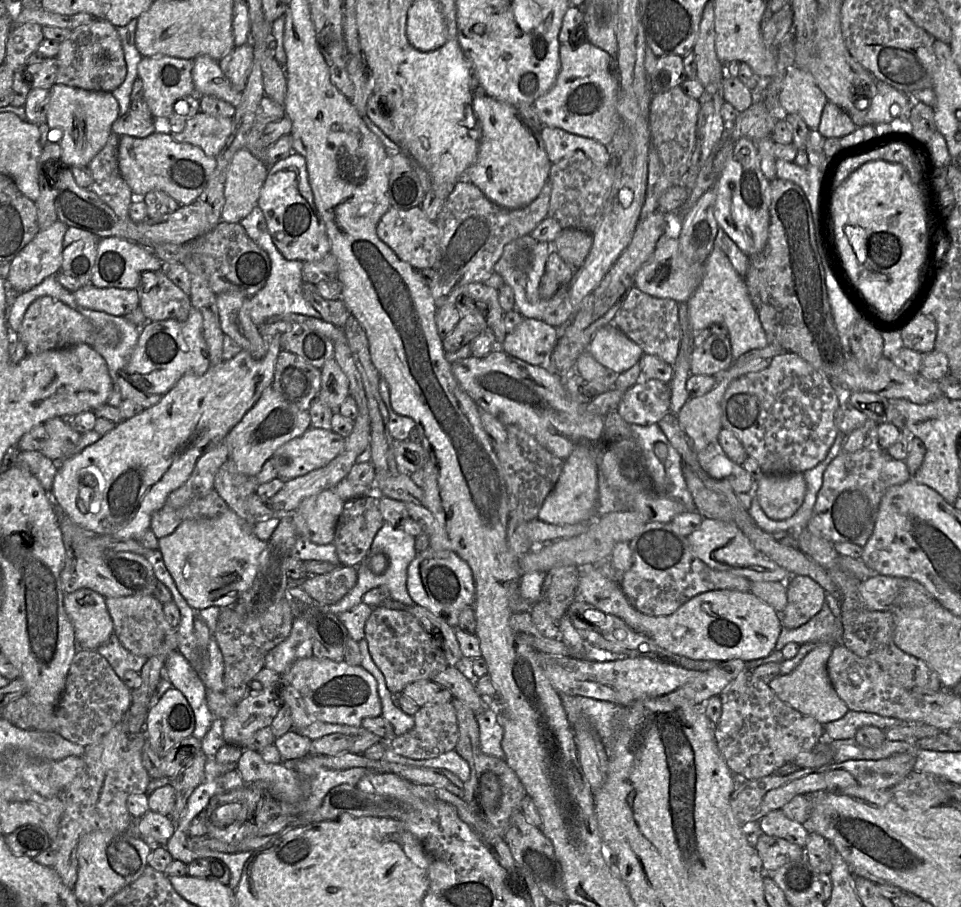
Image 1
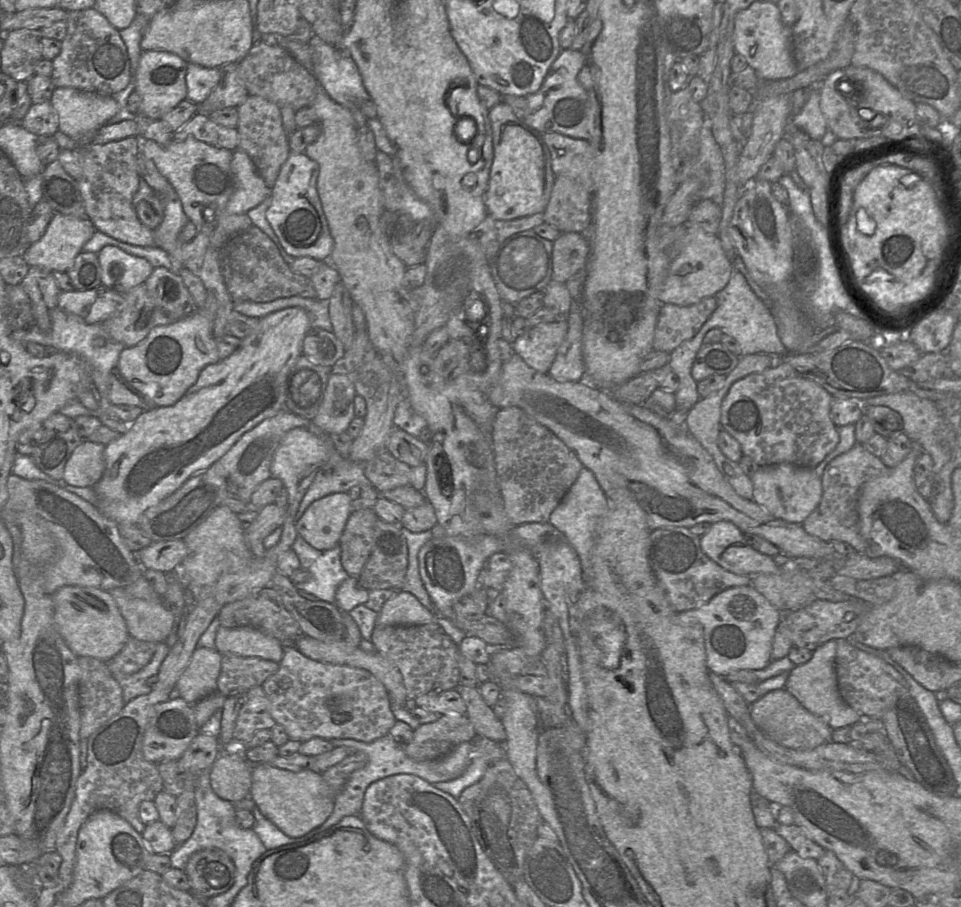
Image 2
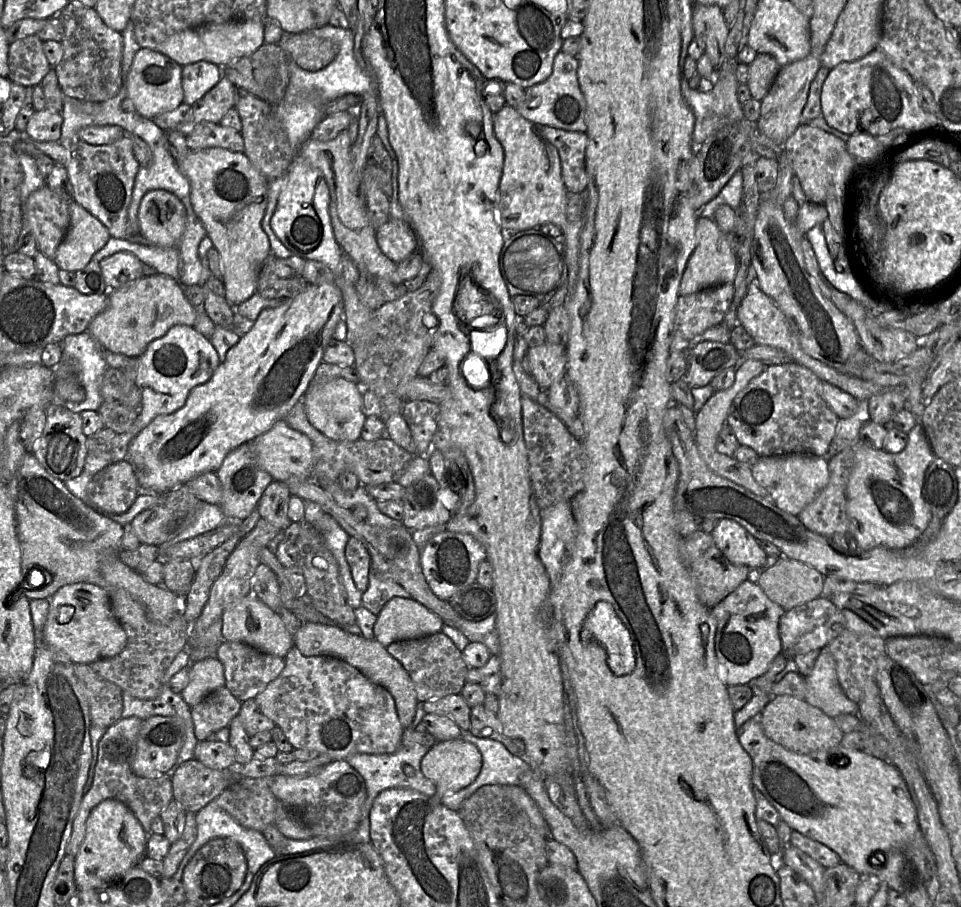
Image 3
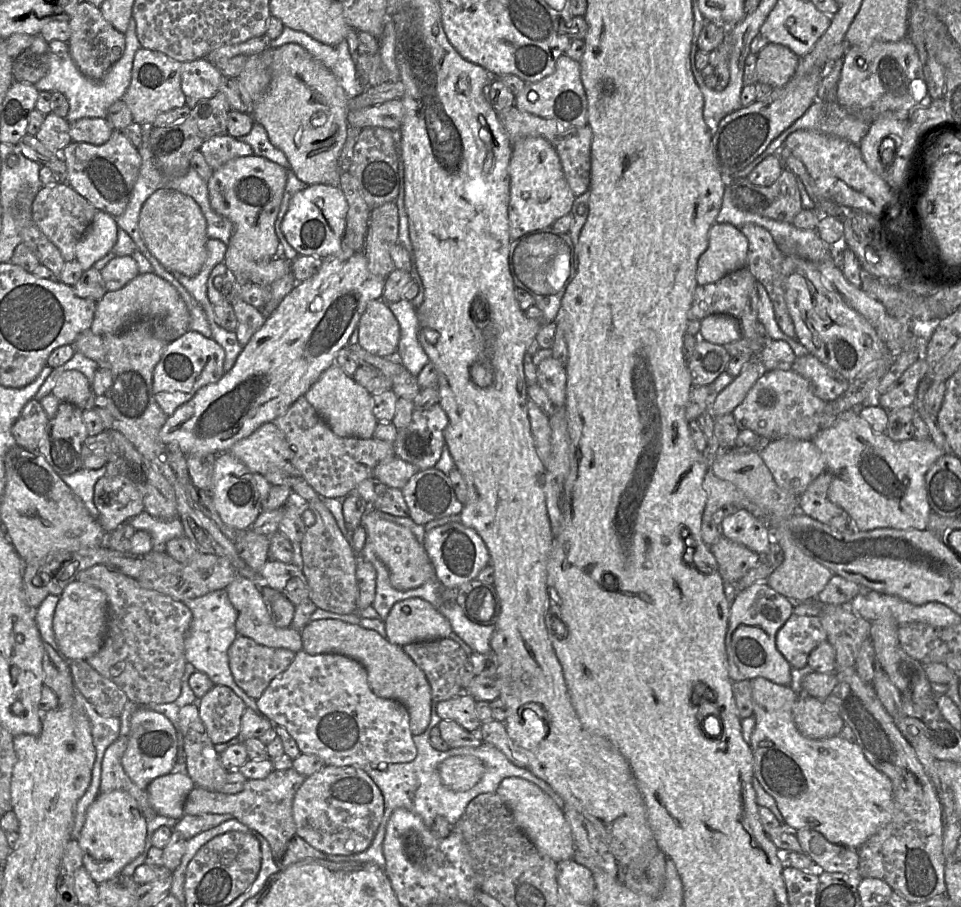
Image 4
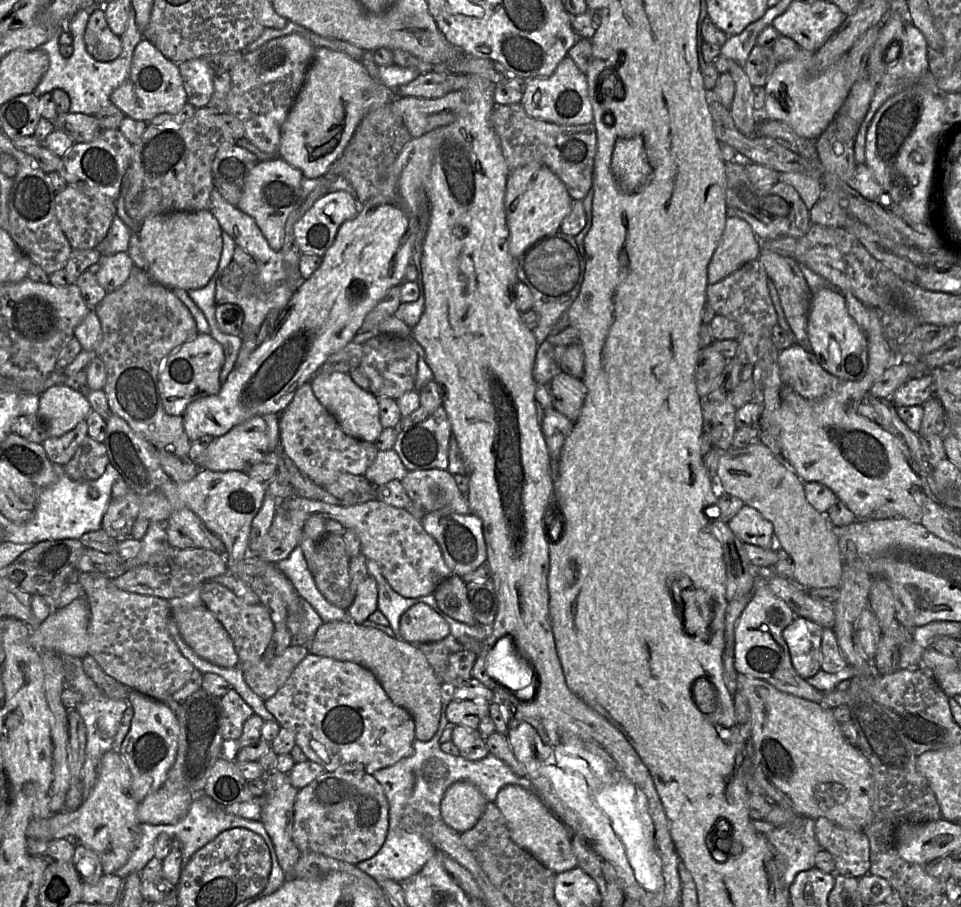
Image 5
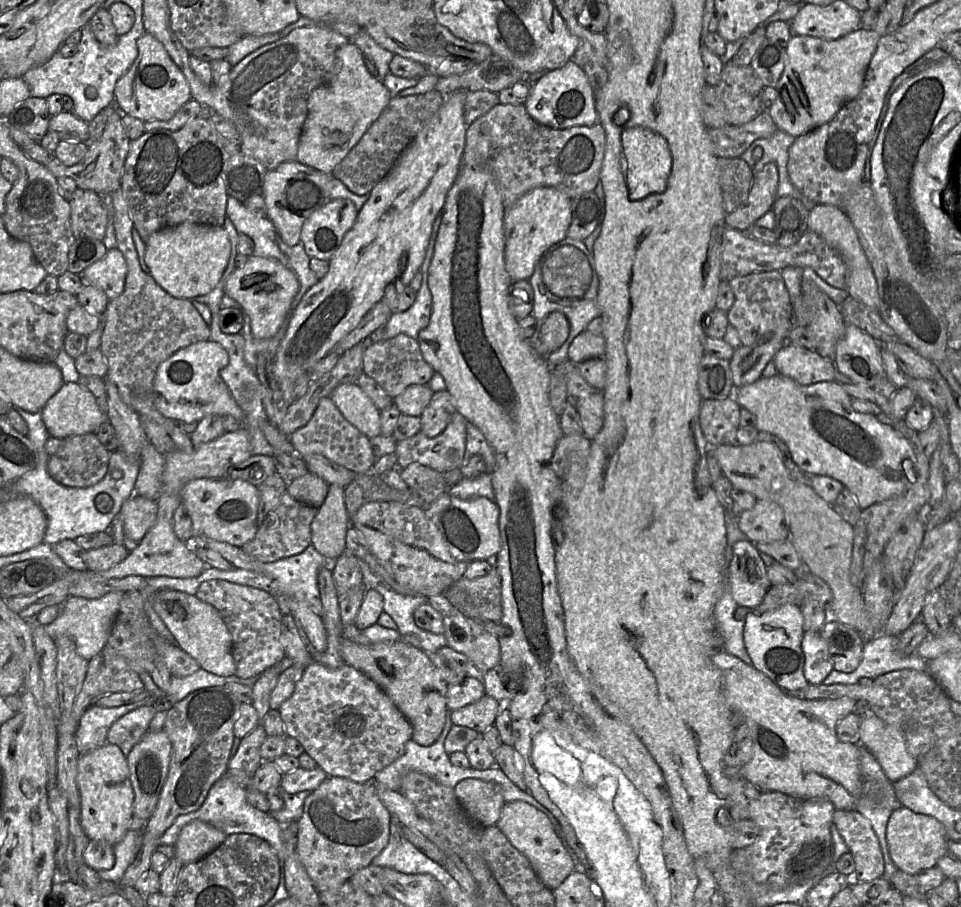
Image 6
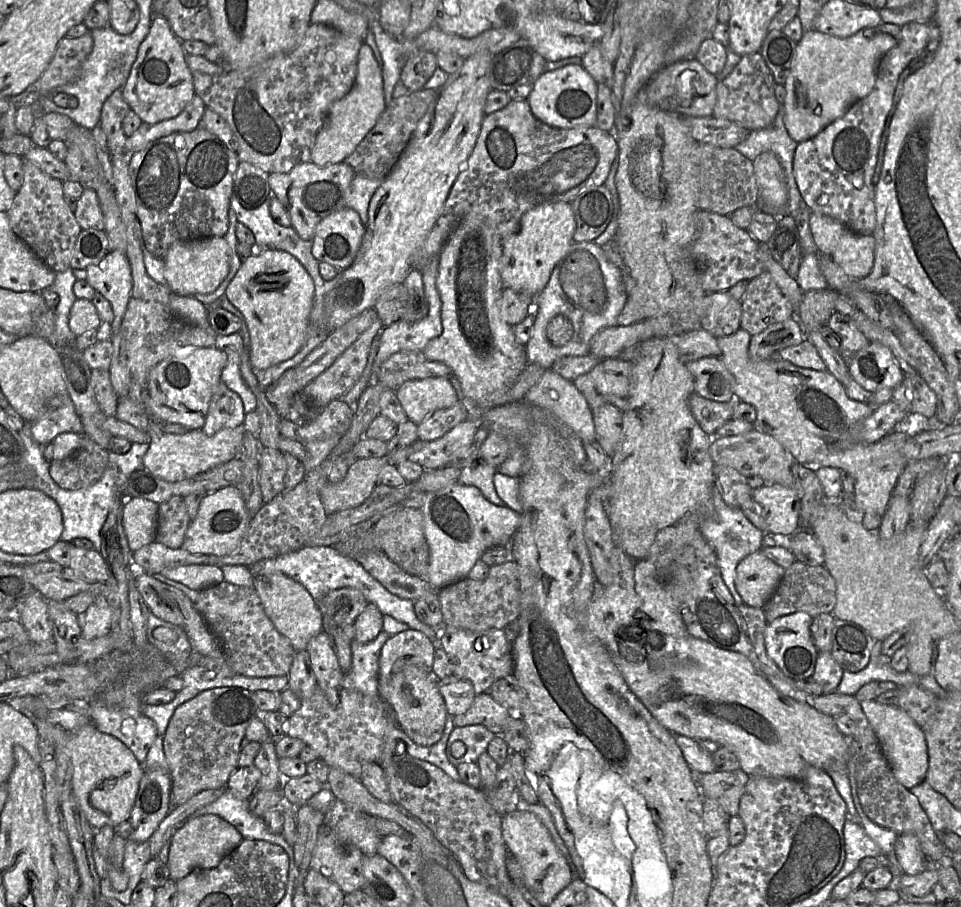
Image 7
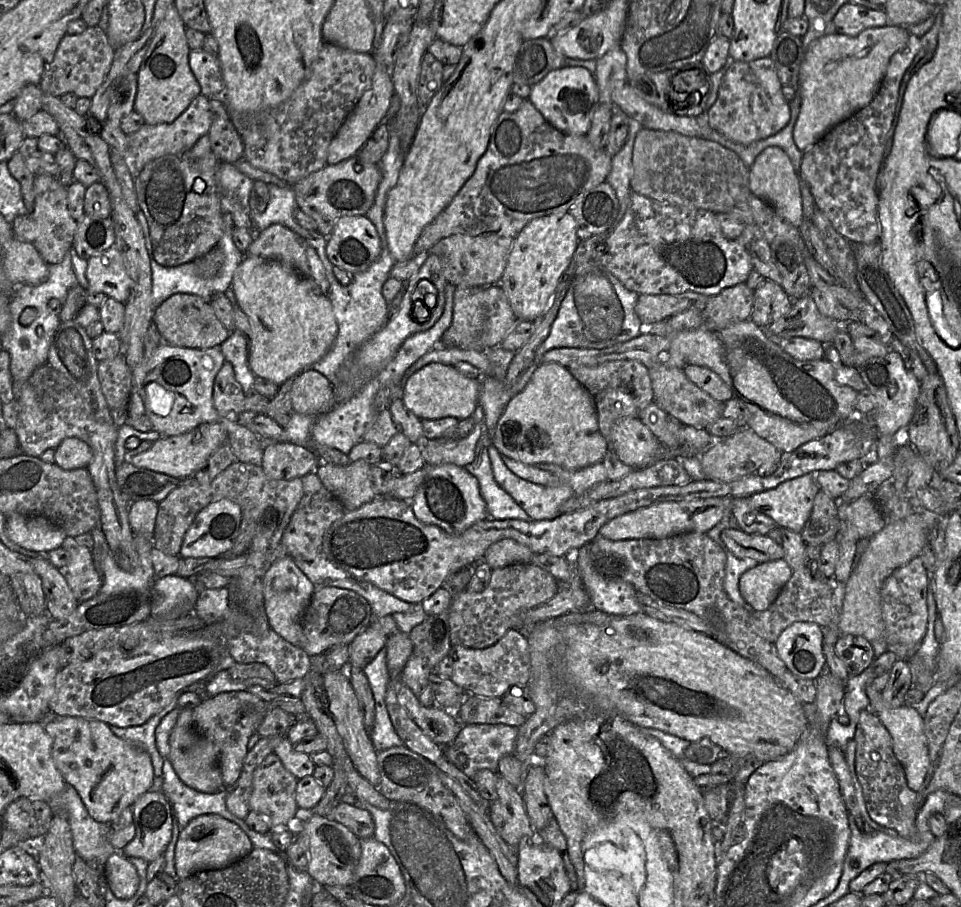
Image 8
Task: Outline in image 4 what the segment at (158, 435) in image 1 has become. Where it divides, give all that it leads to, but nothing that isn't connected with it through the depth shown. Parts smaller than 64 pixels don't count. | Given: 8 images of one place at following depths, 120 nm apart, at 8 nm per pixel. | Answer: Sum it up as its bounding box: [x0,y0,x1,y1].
[160,238,385,455]

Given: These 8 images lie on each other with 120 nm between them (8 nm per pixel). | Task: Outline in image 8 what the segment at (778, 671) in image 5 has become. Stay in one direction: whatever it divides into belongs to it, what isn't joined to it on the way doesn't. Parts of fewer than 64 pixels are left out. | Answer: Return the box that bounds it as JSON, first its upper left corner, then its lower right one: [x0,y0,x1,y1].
[775,622,826,679]

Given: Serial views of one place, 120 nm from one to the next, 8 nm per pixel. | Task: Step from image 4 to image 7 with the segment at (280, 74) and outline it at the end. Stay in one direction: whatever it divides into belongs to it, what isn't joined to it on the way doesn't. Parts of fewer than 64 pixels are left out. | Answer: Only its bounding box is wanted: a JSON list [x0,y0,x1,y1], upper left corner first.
[310,43,385,166]

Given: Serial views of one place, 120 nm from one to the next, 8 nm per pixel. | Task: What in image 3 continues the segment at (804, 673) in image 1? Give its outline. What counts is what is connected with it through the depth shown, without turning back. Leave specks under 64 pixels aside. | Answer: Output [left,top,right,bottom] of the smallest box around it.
[805,646,858,718]

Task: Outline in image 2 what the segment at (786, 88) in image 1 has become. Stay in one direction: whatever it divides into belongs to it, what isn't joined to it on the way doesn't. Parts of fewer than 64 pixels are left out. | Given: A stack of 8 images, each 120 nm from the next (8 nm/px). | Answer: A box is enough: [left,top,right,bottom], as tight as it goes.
[790,88,827,140]

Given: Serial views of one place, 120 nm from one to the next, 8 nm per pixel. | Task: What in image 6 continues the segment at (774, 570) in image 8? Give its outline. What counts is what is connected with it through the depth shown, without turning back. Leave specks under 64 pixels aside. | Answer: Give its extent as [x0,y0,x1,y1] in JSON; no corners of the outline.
[727,539,771,610]

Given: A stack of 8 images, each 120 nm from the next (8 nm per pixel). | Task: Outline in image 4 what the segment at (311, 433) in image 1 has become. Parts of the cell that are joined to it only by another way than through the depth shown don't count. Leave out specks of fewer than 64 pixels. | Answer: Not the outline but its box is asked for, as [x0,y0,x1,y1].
[228,422,293,475]

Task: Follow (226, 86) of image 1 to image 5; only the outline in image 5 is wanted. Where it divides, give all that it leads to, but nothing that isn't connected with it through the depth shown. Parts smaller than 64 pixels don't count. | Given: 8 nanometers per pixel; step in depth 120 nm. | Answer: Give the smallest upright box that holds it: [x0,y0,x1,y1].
[179,58,215,109]

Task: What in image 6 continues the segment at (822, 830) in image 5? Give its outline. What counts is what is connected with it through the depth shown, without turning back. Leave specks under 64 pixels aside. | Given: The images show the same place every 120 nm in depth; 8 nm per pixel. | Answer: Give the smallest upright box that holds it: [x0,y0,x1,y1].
[833,810,885,882]

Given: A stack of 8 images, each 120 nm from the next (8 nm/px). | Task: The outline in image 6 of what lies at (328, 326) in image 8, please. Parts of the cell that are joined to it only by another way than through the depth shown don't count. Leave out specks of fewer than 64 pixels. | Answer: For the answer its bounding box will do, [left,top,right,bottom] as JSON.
[224,257,299,340]

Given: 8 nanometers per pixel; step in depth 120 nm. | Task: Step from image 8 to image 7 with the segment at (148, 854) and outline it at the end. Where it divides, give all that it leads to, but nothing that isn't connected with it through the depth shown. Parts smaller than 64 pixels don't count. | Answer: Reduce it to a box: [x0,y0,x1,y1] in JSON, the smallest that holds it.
[129,768,171,843]

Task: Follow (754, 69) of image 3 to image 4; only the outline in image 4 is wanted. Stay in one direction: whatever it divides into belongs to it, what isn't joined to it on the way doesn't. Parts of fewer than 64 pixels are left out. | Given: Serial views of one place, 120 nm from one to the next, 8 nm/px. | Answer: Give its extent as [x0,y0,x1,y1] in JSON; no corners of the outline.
[757,43,800,89]

